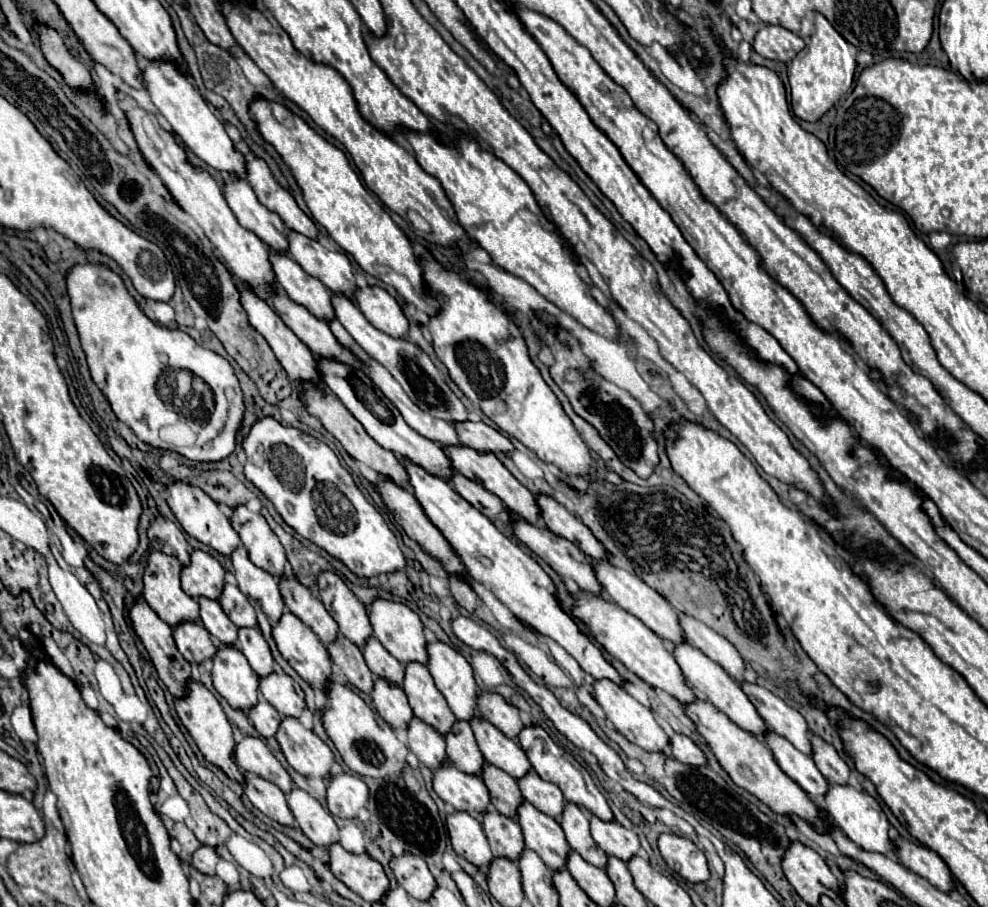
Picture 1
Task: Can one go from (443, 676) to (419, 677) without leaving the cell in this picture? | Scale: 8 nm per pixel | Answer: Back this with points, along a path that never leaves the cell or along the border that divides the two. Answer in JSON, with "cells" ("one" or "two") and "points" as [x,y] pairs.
{"cells":"two","points":[[425,664],[430,675],[432,675],[436,687],[446,698],[457,720]]}

